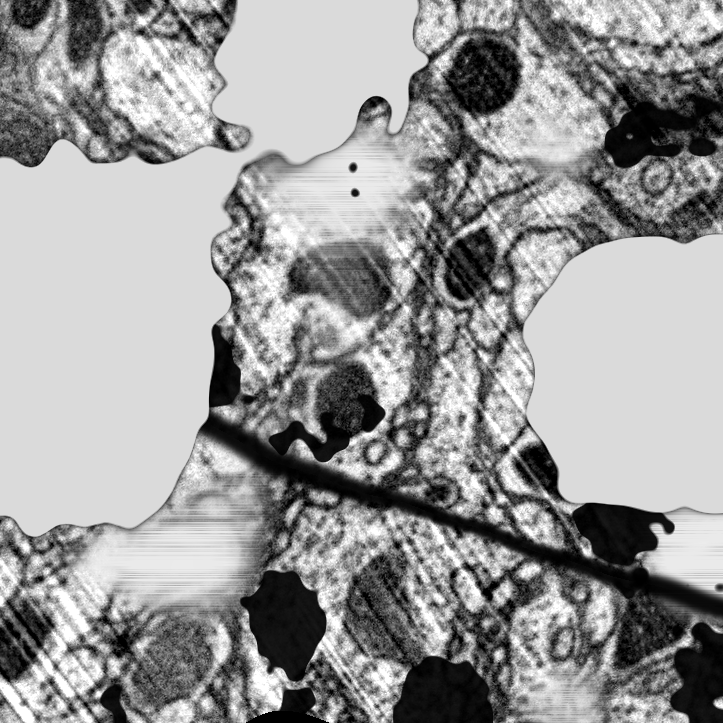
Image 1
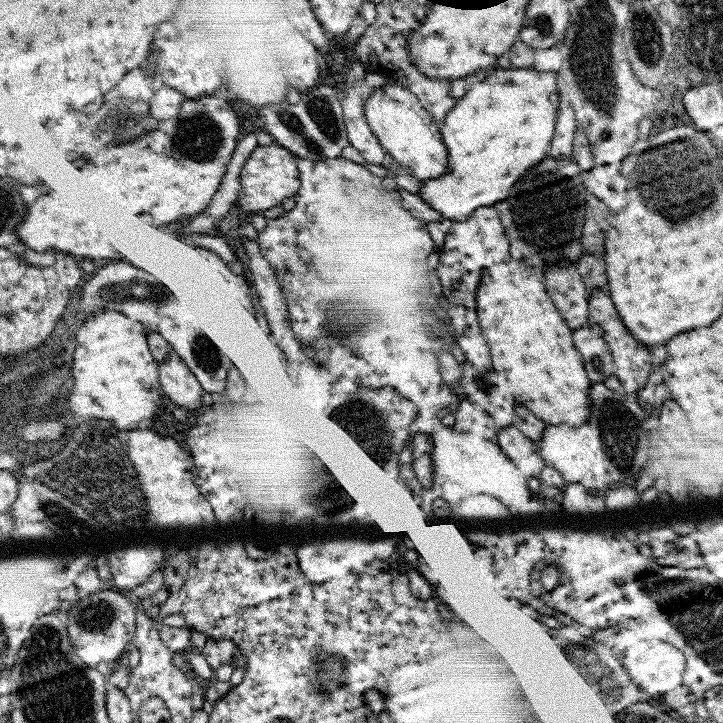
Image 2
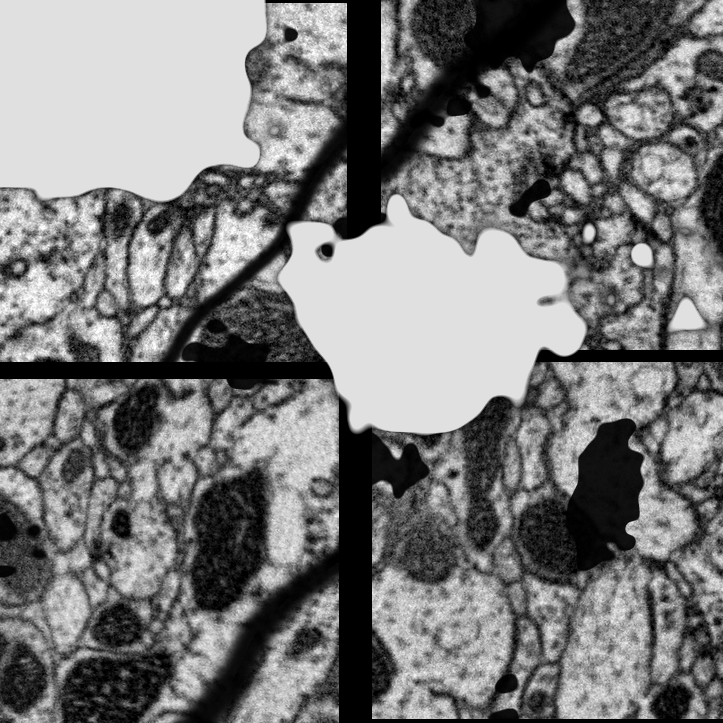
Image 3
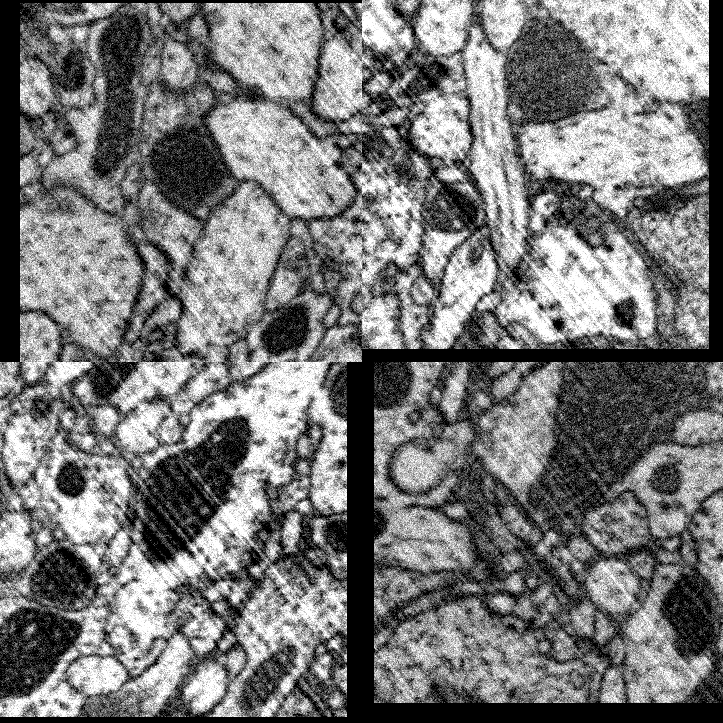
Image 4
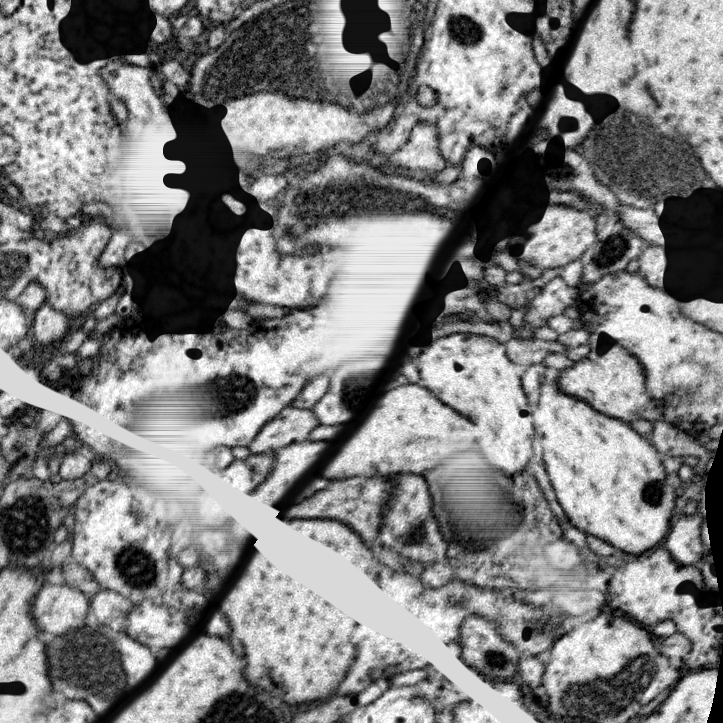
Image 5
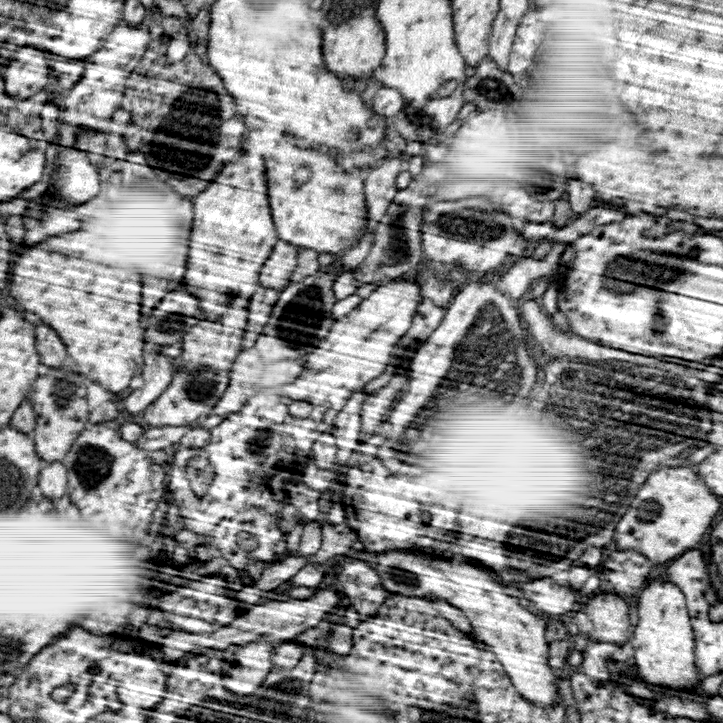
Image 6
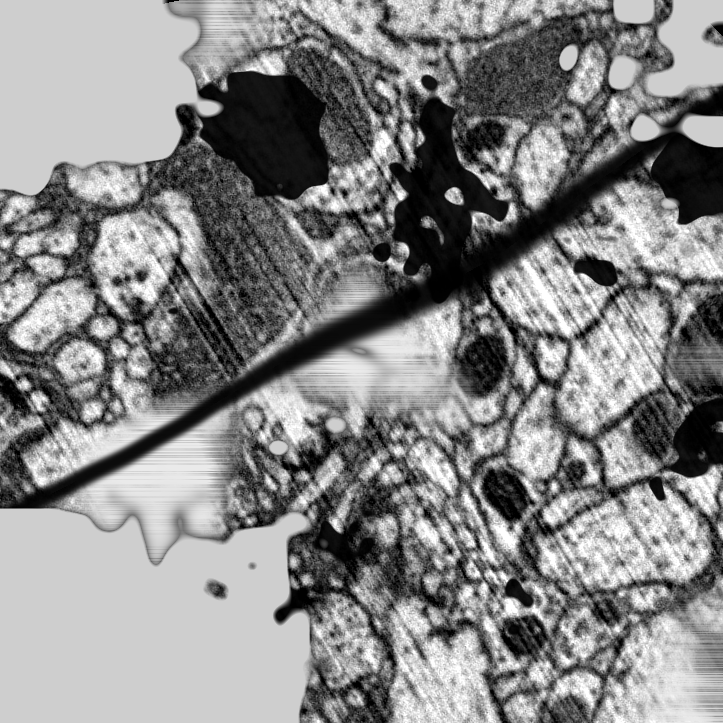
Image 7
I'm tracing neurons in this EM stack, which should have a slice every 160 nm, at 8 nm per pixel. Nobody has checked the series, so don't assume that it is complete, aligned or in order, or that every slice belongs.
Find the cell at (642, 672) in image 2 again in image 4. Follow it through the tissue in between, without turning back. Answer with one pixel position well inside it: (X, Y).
(99, 676)

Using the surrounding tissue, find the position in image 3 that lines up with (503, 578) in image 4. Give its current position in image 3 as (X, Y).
(544, 170)

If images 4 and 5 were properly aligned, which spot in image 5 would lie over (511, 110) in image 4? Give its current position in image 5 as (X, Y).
(590, 184)

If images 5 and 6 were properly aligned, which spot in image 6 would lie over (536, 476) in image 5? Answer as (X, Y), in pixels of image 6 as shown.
(224, 110)

